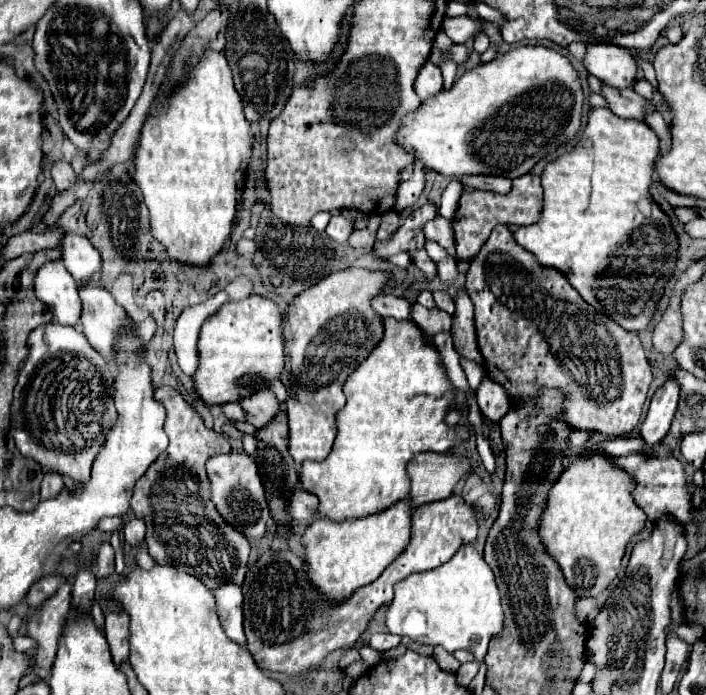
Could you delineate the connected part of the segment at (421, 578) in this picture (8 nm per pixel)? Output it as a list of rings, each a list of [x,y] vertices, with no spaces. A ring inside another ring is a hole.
[[[474,544],[462,546],[446,564],[416,572],[394,586],[394,600],[386,608],[386,628],[390,634],[408,636],[414,642],[442,646],[444,650],[470,650],[474,662],[482,662],[490,636],[504,624],[500,594],[492,570]]]

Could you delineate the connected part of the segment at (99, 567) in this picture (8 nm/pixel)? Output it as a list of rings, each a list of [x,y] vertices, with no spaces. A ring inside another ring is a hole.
[[[104,542],[98,548],[96,556],[96,576],[106,578],[110,574],[114,574],[114,548],[110,546],[110,542]]]

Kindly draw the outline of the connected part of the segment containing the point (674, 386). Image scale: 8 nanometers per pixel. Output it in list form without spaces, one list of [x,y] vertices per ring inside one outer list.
[[[668,378],[666,384],[658,388],[656,394],[652,396],[648,414],[640,424],[640,436],[644,440],[642,452],[646,456],[652,456],[652,446],[662,444],[664,436],[668,434],[676,406],[678,406],[678,382]]]

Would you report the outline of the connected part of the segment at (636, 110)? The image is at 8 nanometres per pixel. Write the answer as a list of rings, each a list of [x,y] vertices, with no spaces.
[[[602,84],[602,96],[608,102],[608,108],[620,118],[644,118],[646,110],[652,110],[652,102],[636,94],[632,88],[612,88]]]

